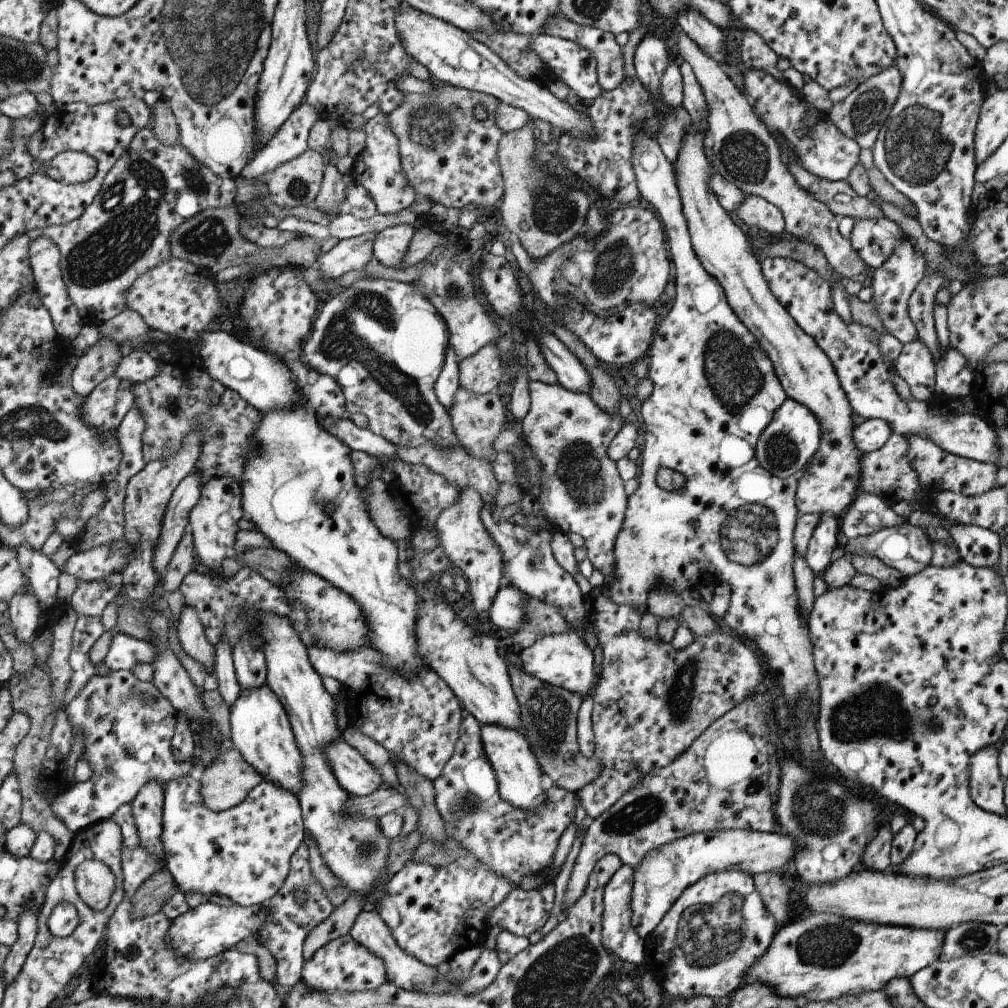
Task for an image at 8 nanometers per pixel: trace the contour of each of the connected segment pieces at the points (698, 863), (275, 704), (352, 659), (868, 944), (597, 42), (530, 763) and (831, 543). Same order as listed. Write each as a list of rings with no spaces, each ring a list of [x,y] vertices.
[[[725,829],[693,833],[651,849],[632,870],[630,925],[646,940],[686,886],[705,875],[721,871],[741,871],[751,876],[779,872],[781,866],[789,862],[800,848],[799,840],[792,839],[787,834]]]
[[[266,683],[263,686],[239,690],[233,706],[229,706],[229,727],[228,746],[240,752],[241,758],[257,771],[263,780],[281,786],[297,799],[301,790],[301,754],[295,746],[295,737],[286,712]]]
[[[312,645],[307,647],[307,660],[320,677],[329,676],[339,682],[341,697],[347,703],[349,728],[359,730],[363,736],[380,744],[391,754],[391,758],[396,758],[399,763],[406,764],[406,767],[415,774],[430,781],[439,776],[445,762],[449,760],[453,752],[464,711],[460,702],[456,700],[456,696],[438,674],[429,668],[417,669],[414,677],[406,679],[399,673],[378,665],[382,660],[380,654],[367,646],[359,646],[349,652],[337,652],[331,648]]]
[[[806,914],[777,928],[759,962],[755,962],[753,968],[745,972],[742,985],[765,982],[765,986],[773,988],[777,997],[801,998],[807,1003],[813,1000],[833,1000],[849,994],[857,996],[861,992],[881,990],[892,978],[910,977],[919,969],[929,966],[938,959],[942,942],[943,931],[851,922],[832,914]]]
[[[557,16],[553,18],[553,22],[549,22],[549,26],[545,26],[543,34],[571,40],[577,46],[591,52],[595,60],[597,85],[601,88],[608,91],[623,82],[622,48],[615,43],[611,33],[593,26],[574,24],[564,17]]]
[[[500,724],[480,725],[480,739],[486,759],[494,770],[499,798],[524,811],[544,805],[545,795],[539,785],[542,772],[523,733]]]
[[[824,513],[812,530],[806,553],[803,558],[814,572],[814,576],[820,576],[831,562],[831,552],[837,542],[839,521],[833,515]]]

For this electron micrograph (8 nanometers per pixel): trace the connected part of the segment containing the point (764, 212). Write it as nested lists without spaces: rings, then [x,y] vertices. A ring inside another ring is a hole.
[[[747,196],[737,204],[732,216],[741,227],[755,226],[761,238],[770,239],[773,234],[784,230],[780,211],[759,197]]]

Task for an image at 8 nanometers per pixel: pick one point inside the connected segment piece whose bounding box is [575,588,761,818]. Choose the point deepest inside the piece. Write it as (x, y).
(650, 702)

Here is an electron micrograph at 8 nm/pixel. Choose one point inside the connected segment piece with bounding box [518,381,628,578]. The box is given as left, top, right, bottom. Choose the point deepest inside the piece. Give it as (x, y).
(581, 493)

